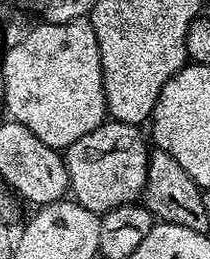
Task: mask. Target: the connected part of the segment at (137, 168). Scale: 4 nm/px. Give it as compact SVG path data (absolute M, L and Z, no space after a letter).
M107 119L96 131L69 145L64 156L73 200L99 215L137 202L146 186L146 168L150 162L148 141L144 133L142 138L142 133L137 125Z

